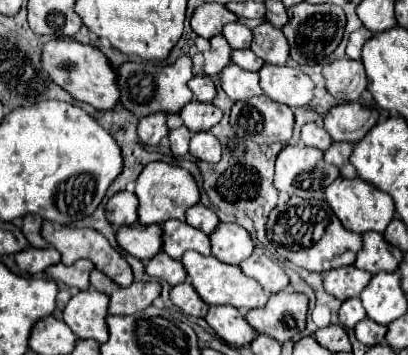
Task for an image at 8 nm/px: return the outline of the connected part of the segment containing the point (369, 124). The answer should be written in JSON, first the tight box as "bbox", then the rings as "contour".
{"bbox":[323,103,379,143],"contour":[[[339,103],[325,115],[323,127],[333,141],[359,143],[375,127],[377,119],[379,113],[373,107],[363,107],[359,103]]]}

